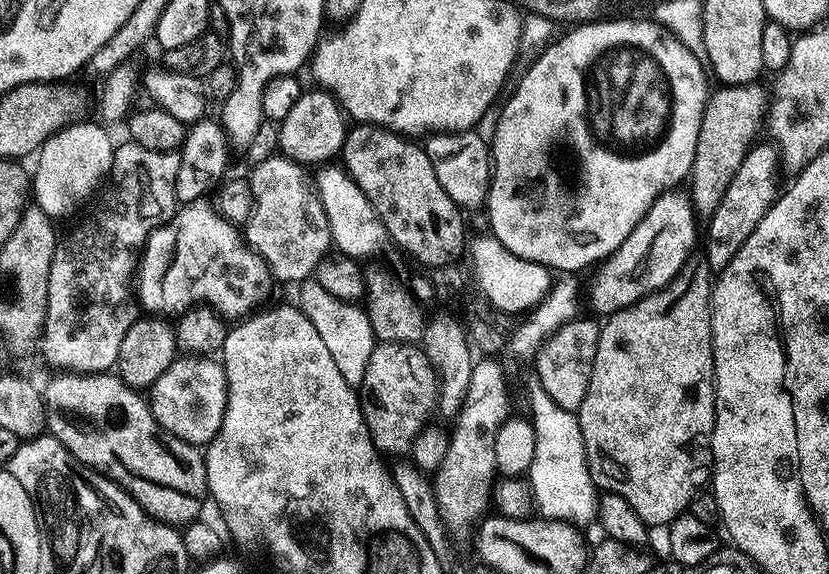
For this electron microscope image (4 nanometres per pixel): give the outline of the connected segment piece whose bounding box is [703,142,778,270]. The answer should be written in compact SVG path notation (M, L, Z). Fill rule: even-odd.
M763 142L757 143L749 148L742 166L738 166L738 174L734 174L722 202L718 202L718 210L714 210L707 217L708 241L704 244L703 255L709 269L719 270L728 267L734 254L742 250L746 238L754 234L758 222L762 222L766 210L777 195L776 160L768 156L768 148Z

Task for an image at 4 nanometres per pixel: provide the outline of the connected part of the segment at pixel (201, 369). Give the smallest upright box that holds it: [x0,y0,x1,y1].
[150,358,224,446]

